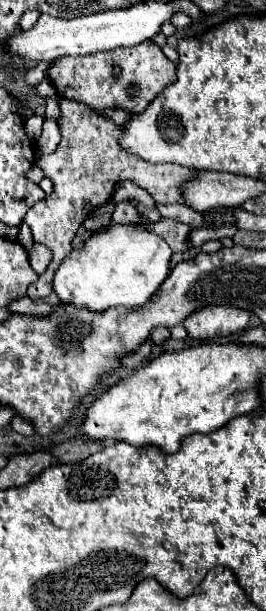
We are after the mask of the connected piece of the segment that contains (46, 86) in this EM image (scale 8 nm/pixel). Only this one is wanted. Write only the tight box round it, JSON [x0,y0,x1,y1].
[35,79,61,101]

